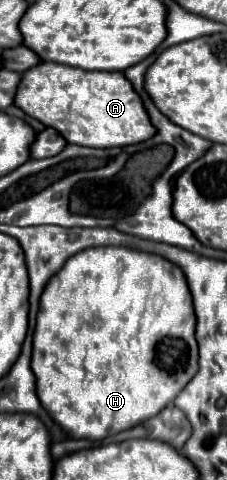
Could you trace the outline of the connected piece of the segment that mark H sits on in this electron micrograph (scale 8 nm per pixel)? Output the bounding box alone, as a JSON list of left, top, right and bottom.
[31,247,197,439]

